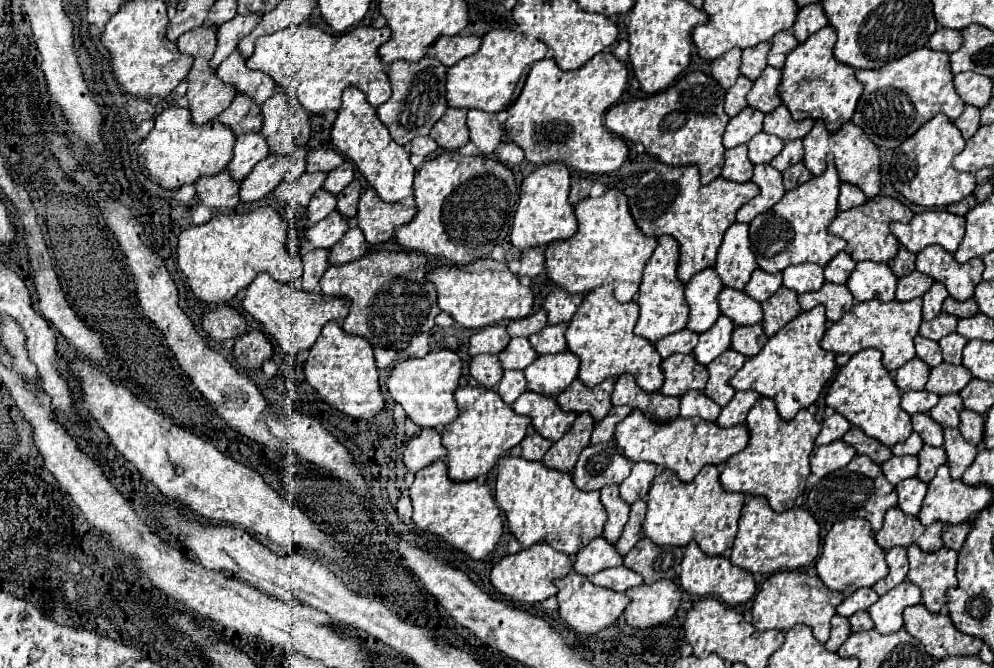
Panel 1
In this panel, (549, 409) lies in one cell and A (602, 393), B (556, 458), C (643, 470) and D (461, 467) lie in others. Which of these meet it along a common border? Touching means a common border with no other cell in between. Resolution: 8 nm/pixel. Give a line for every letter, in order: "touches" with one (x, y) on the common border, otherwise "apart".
A: touches (563, 408)
B: touches (567, 430)
C: apart
D: touches (522, 414)

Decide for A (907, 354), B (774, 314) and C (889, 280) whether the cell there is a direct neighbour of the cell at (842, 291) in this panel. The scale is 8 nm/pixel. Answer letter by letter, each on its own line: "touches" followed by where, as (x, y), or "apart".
A: touches (843, 314)
B: touches (798, 302)
C: touches (851, 292)

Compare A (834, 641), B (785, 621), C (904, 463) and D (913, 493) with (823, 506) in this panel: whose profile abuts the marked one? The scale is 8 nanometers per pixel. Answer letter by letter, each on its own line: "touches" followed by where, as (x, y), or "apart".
A: apart
B: apart
C: touches (886, 477)
D: touches (897, 495)

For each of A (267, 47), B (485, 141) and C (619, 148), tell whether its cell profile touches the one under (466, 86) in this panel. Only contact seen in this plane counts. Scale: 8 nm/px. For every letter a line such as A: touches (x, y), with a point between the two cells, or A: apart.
A: apart
B: touches (483, 109)
C: touches (524, 82)

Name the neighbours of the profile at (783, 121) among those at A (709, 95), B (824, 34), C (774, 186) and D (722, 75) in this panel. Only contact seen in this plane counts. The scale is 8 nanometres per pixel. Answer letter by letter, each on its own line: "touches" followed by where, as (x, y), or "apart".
A: apart
B: touches (793, 116)
C: apart
D: apart

